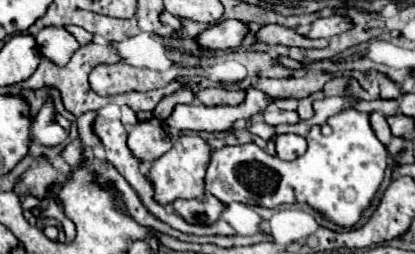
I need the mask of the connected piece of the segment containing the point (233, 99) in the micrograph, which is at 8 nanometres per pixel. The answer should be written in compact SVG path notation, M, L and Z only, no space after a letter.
M205 88L197 92L197 100L205 106L215 104L241 104L245 100L245 90L227 90L227 88Z

